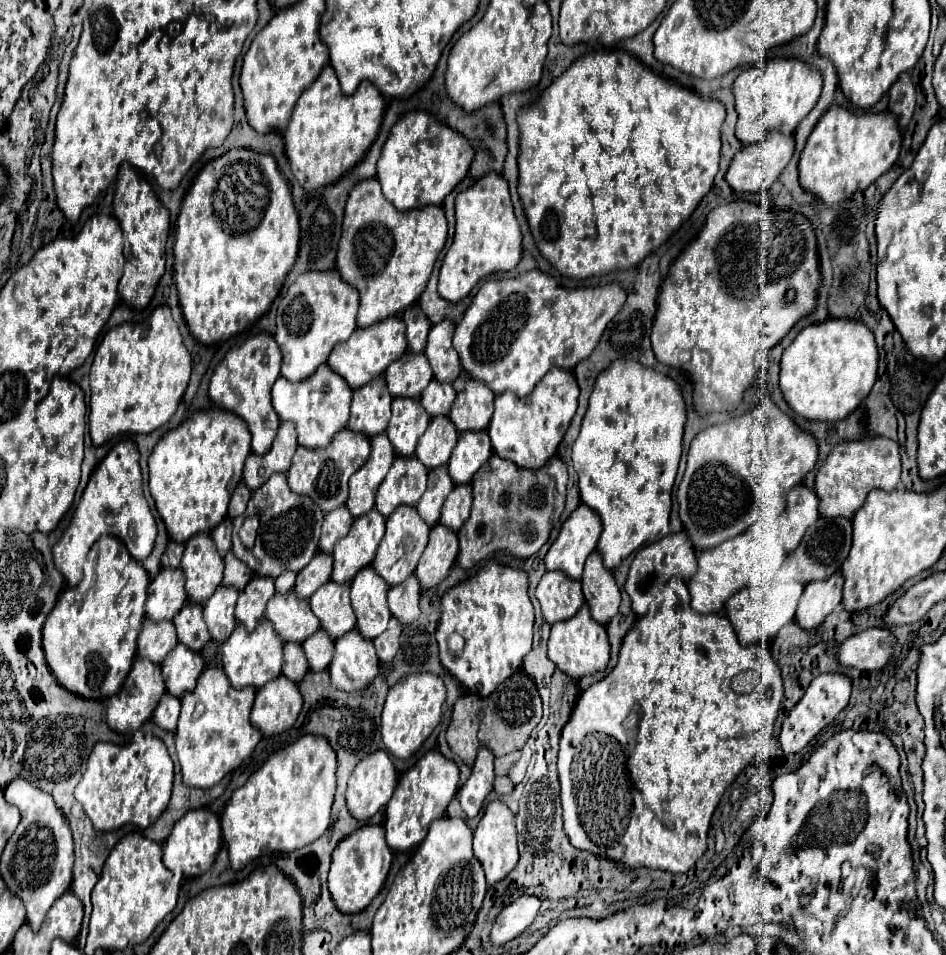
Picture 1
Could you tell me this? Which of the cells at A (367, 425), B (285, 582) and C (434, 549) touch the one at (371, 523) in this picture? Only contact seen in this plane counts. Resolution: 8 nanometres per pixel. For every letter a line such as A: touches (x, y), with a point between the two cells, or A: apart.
A: apart
B: apart
C: apart

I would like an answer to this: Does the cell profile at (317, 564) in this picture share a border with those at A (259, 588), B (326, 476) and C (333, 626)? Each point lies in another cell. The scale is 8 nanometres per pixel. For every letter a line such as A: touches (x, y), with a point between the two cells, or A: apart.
A: apart
B: apart
C: touches (319, 587)

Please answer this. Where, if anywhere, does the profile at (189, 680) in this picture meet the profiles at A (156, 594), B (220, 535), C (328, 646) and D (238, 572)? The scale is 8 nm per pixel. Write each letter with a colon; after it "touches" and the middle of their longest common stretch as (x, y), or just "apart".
A: apart
B: apart
C: apart
D: apart

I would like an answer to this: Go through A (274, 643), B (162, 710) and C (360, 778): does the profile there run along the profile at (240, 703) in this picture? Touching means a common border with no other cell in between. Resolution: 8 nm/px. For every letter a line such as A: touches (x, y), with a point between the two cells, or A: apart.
A: touches (232, 684)
B: touches (178, 716)
C: apart

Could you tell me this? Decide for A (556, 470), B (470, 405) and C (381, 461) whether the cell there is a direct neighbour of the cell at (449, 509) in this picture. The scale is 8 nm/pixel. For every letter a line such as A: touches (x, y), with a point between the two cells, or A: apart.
A: touches (470, 508)
B: apart
C: apart

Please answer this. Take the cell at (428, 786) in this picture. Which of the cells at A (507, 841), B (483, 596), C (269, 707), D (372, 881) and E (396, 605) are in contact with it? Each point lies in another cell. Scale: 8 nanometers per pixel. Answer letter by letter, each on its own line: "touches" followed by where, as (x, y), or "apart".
A: apart
B: apart
C: apart
D: touches (386, 840)
E: apart

